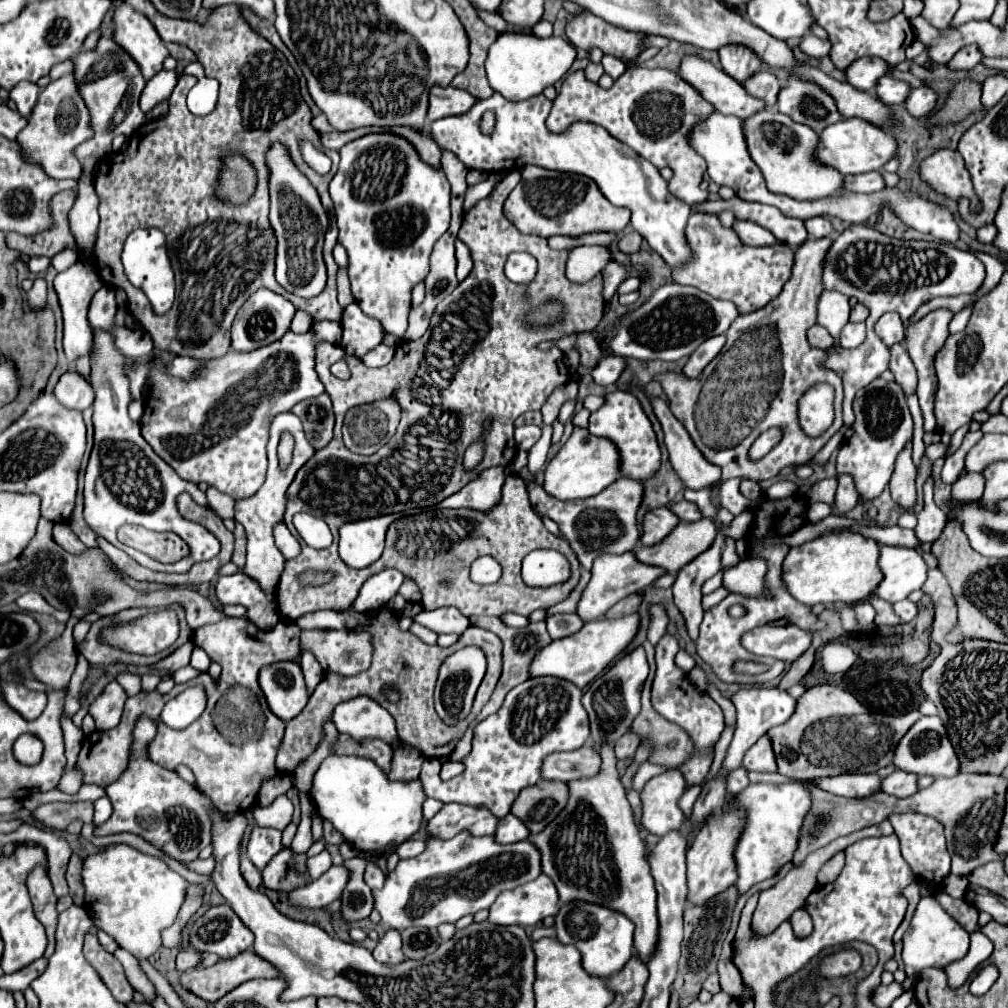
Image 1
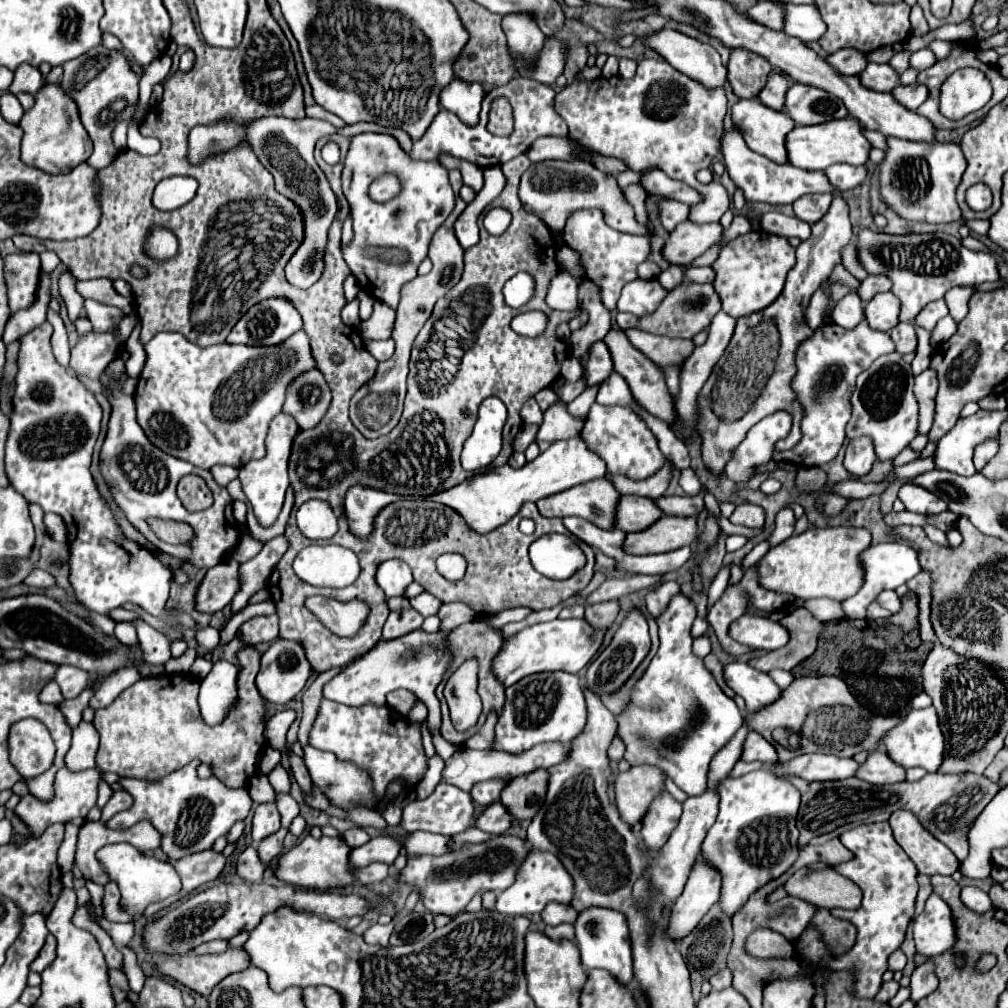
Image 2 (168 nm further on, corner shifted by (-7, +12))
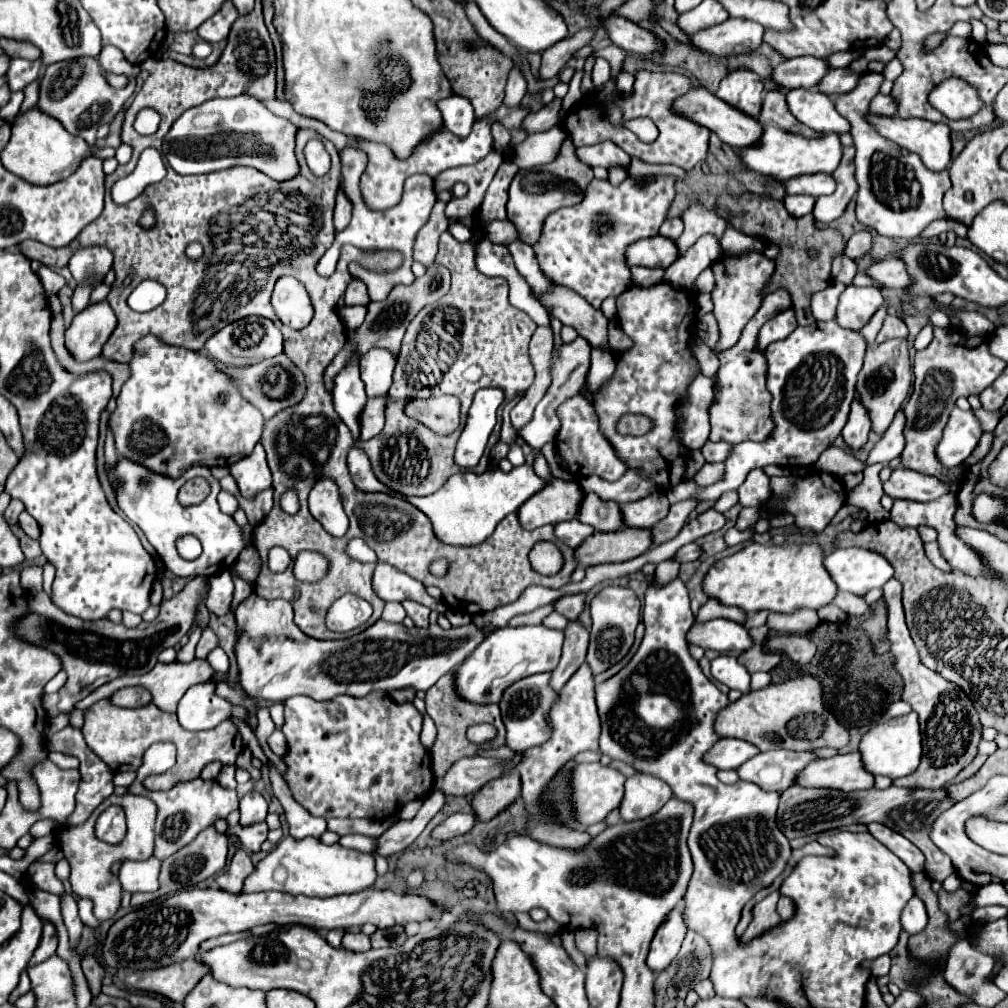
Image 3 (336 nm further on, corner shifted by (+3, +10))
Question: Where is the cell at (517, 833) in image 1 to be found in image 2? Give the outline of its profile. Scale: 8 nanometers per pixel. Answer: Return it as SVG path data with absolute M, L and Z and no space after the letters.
M498 801L498 803L494 803L482 811L476 827L490 833L490 835L500 835L500 833L506 833L512 827L512 823L514 823L514 817Z

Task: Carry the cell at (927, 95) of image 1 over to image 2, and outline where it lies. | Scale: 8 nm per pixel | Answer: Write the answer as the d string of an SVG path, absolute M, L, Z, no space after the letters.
M914 83L914 85L898 85L894 91L892 91L892 95L904 105L904 107L908 107L908 109L918 109L920 105L922 105L922 101L926 99L926 95L928 95L928 89L924 87L924 85L920 85L920 83Z

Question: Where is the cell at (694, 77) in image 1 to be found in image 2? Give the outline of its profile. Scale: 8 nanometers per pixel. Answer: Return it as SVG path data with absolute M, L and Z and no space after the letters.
M662 29L658 33L652 33L646 39L646 45L652 47L654 51L658 51L672 67L676 67L684 75L692 77L694 81L698 81L710 89L720 89L720 87L724 87L724 83L728 83L728 71L720 61L720 53L714 47L710 47L698 39L692 39L692 37L688 37L680 31L674 31L674 29Z

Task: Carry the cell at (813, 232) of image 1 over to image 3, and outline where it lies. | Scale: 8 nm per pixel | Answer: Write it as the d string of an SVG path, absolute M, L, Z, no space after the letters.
M810 195L784 197L784 205L786 205L786 209L788 209L788 213L790 213L790 215L794 215L794 217L802 217L802 215L812 213L814 197L810 197Z

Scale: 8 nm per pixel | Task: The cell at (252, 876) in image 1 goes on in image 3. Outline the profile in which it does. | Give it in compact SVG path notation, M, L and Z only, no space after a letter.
M238 849L238 851L234 853L230 865L226 867L226 871L216 877L216 885L218 885L222 891L228 891L228 893L240 893L244 879L246 879L252 871L254 871L254 865L252 865L248 853L242 851L242 849Z

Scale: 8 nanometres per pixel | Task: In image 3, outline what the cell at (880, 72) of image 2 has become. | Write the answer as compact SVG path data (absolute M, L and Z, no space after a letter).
M830 69L816 85L816 89L820 93L826 95L840 95L840 93L848 93L856 87L860 79L860 73L850 71L850 69Z

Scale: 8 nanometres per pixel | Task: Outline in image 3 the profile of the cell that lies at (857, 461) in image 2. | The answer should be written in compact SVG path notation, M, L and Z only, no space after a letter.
M860 397L852 401L848 423L842 429L842 437L850 449L860 449L868 441L868 433L872 429L872 421L868 417L868 409L860 405Z

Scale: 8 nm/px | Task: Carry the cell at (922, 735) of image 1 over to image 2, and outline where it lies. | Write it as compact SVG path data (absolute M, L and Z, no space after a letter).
M934 707L926 709L916 709L906 715L882 741L888 749L888 755L900 763L902 767L924 767L926 771L938 771L944 759L944 735L938 723L938 713Z

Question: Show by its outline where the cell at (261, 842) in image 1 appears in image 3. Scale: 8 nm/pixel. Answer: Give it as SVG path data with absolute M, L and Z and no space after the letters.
M248 791L242 799L240 799L240 825L252 825L258 821L266 819L266 811L268 811L268 803L266 799L258 793L258 791Z

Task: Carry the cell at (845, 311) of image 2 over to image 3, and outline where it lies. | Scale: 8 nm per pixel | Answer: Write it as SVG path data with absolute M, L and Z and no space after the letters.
M834 281L832 285L828 285L828 289L814 293L810 297L810 309L812 315L816 317L816 321L830 321L836 315L836 305L838 305L838 297L844 291L844 283Z

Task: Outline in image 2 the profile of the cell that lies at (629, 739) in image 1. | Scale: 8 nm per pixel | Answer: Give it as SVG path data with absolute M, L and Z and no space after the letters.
M616 737L616 739L612 741L612 745L610 745L610 759L612 759L612 763L614 763L614 765L622 761L622 757L624 757L624 751L626 751L626 745L624 745L624 741L622 741L620 737Z

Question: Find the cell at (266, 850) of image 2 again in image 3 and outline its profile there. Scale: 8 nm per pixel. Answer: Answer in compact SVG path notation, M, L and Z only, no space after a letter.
M256 823L256 825L250 825L250 827L242 827L242 825L236 825L232 829L232 833L240 839L240 843L250 849L250 851L260 851L260 845L266 841L266 833L268 833L268 827L266 823Z

